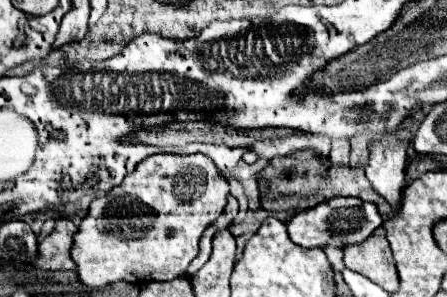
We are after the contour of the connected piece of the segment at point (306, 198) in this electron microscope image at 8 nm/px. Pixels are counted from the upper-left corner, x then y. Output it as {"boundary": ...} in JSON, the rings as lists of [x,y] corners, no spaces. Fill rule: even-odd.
{"boundary":[[[313,150],[299,151],[291,154],[291,156],[274,158],[263,173],[265,178],[265,182],[261,182],[261,202],[263,202],[263,206],[269,210],[269,202],[279,200],[277,208],[283,208],[283,210],[295,208],[299,212],[299,210],[305,210],[309,206],[315,206],[315,204],[329,200],[329,198],[335,198],[335,196],[355,196],[355,198],[373,202],[379,208],[381,214],[391,212],[391,206],[387,206],[387,202],[367,182],[363,168],[327,168],[325,170],[319,162],[320,157]],[[285,170],[292,170],[297,176],[291,176],[291,178],[277,176],[277,173]]]}

